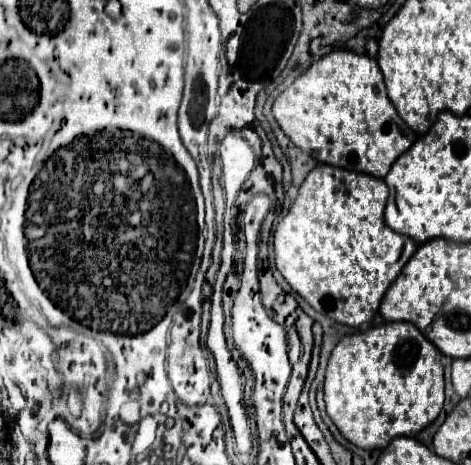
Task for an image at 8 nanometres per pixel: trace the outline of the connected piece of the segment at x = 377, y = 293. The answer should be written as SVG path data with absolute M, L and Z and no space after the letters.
M323 163L305 177L295 203L291 205L289 213L279 221L273 235L275 265L285 281L291 285L291 289L297 291L315 311L349 327L361 327L365 323L371 323L385 291L417 249L417 243L413 239L395 233L385 225L385 203L387 187L383 179L339 167L329 167Z

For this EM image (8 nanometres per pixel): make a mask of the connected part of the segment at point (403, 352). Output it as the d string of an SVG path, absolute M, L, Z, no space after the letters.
M393 321L393 323L381 323L377 327L371 327L367 331L361 333L351 333L345 335L333 349L331 357L329 357L329 365L327 365L327 375L325 375L325 403L327 403L327 415L333 419L333 423L339 427L341 435L361 447L361 449L385 449L389 445L391 439L399 437L399 435L417 435L421 429L425 429L429 423L433 423L437 419L437 415L443 409L443 363L441 363L441 353L437 351L437 347L425 339L425 335L421 335L421 331L417 327L413 327L413 323L405 323L405 321Z

